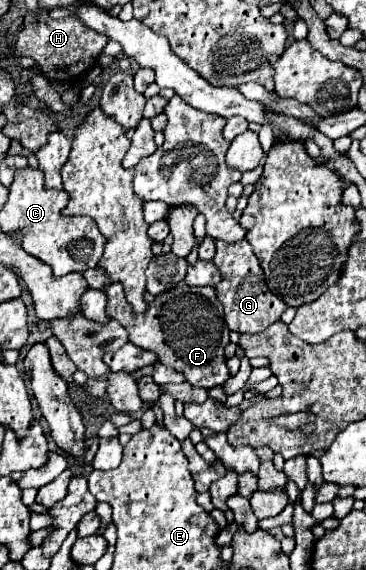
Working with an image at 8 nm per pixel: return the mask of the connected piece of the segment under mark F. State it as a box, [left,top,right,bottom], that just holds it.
[108,281,230,389]

